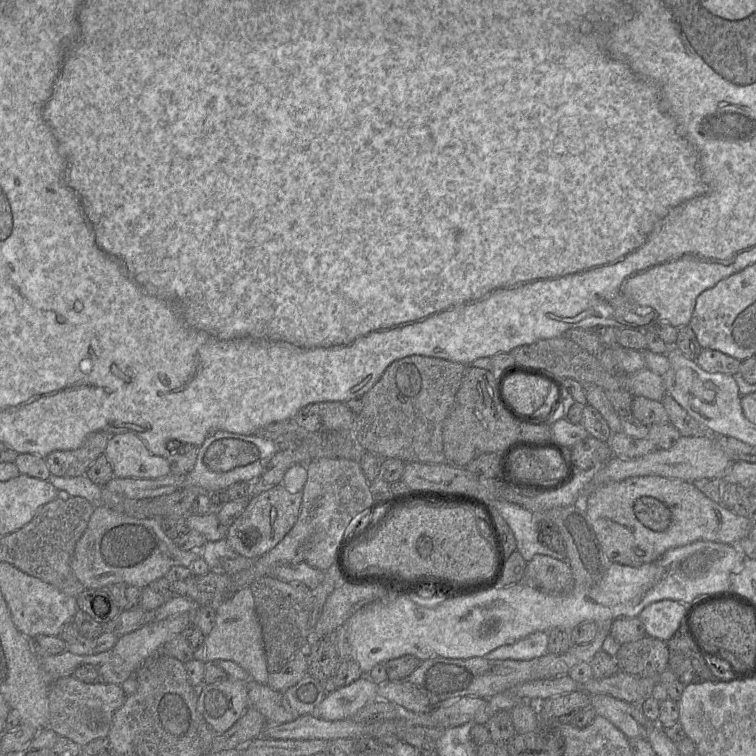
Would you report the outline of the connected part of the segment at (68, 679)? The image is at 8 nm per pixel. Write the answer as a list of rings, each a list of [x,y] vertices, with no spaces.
[[[73,675],[60,677],[48,689],[49,727],[60,737],[66,737],[83,748],[95,739],[108,736],[114,713],[126,697],[121,685],[84,683]]]

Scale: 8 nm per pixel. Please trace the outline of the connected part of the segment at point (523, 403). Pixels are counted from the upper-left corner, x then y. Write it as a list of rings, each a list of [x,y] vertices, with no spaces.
[[[515,374],[504,383],[504,395],[520,412],[548,415],[557,407],[558,388],[536,376]]]

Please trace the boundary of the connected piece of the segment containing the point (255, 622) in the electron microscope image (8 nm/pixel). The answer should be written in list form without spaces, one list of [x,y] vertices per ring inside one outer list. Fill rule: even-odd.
[[[250,585],[232,594],[216,609],[215,624],[205,642],[194,652],[194,658],[204,663],[231,660],[246,670],[250,679],[267,684],[269,671],[264,648],[263,630],[258,619],[255,599]]]

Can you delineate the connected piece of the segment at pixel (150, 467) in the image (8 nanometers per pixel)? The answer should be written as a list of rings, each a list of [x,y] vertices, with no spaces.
[[[131,432],[113,434],[104,454],[112,465],[114,477],[156,479],[170,474],[167,459],[153,454]]]

